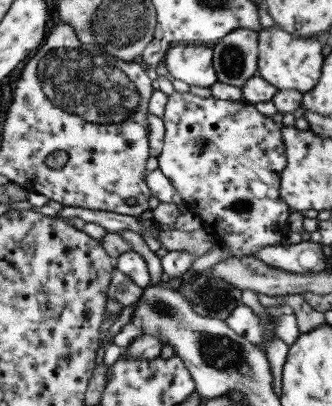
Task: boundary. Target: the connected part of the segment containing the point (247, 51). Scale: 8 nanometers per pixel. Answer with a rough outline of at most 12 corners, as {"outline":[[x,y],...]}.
{"outline":[[235,28],[211,48],[217,82],[257,72],[257,32]]}

